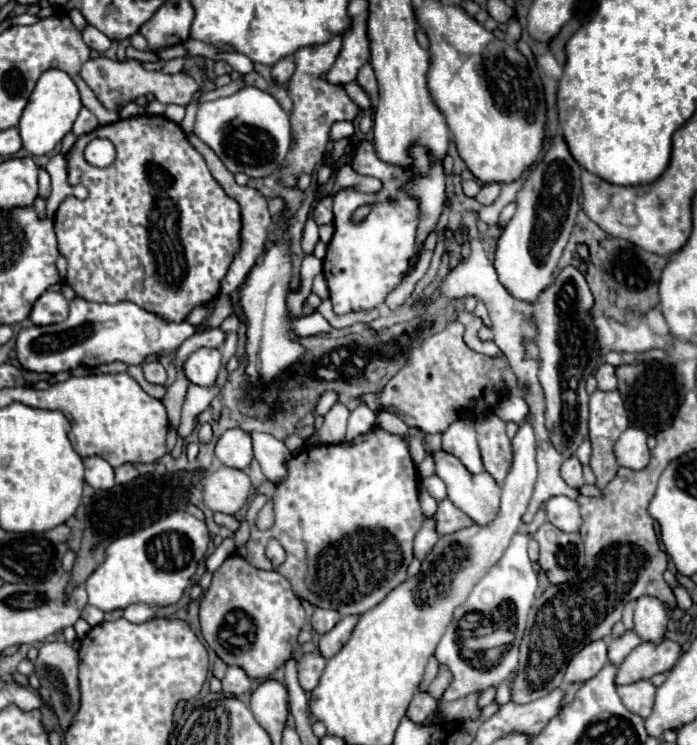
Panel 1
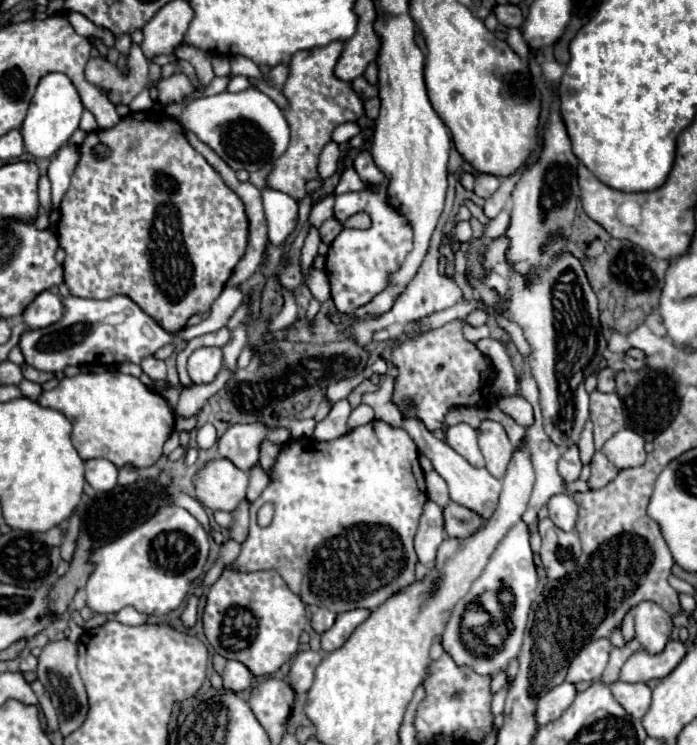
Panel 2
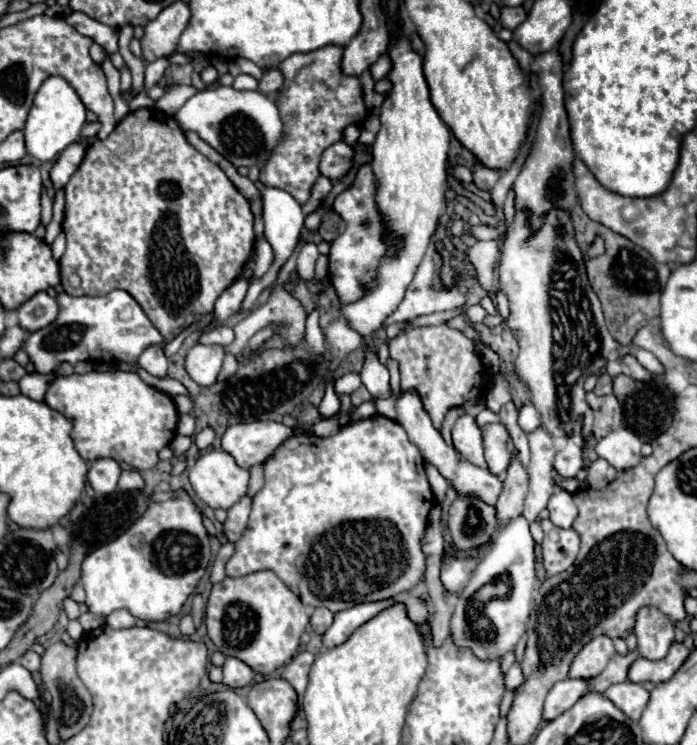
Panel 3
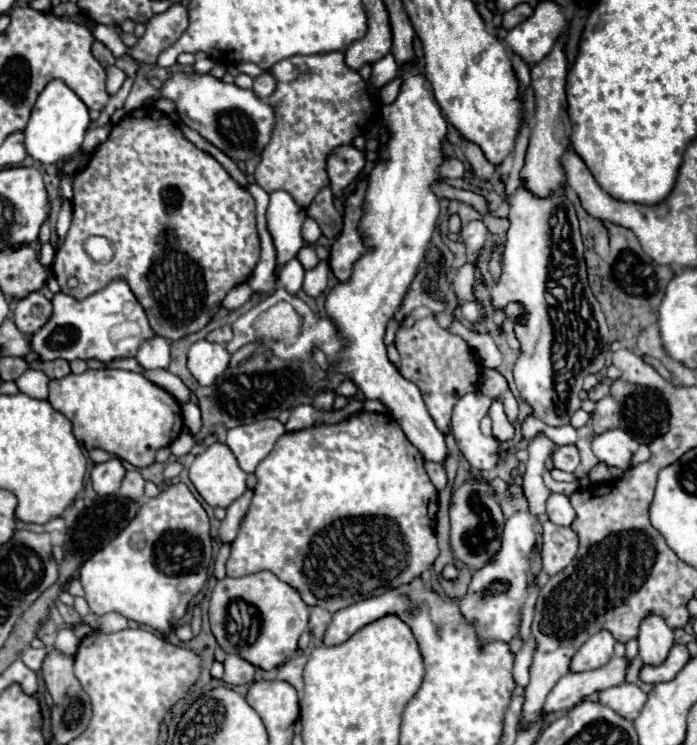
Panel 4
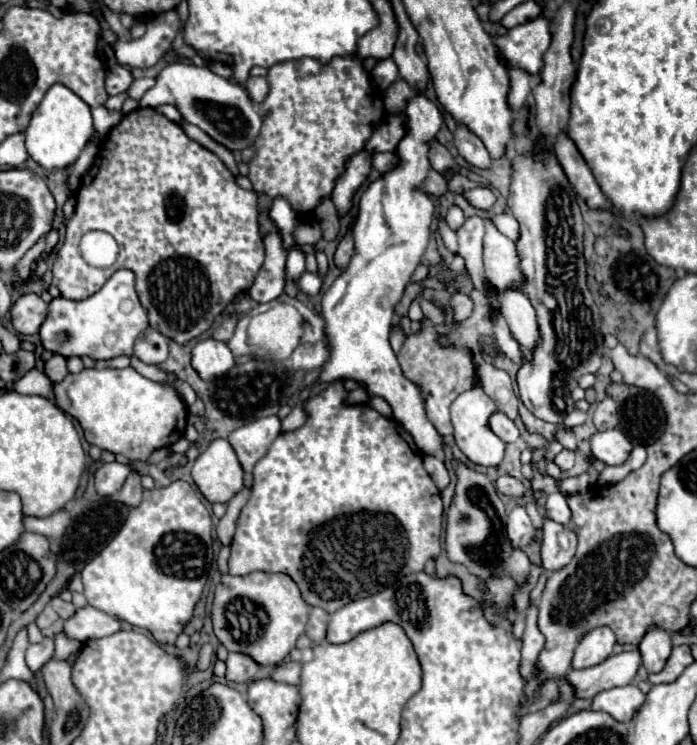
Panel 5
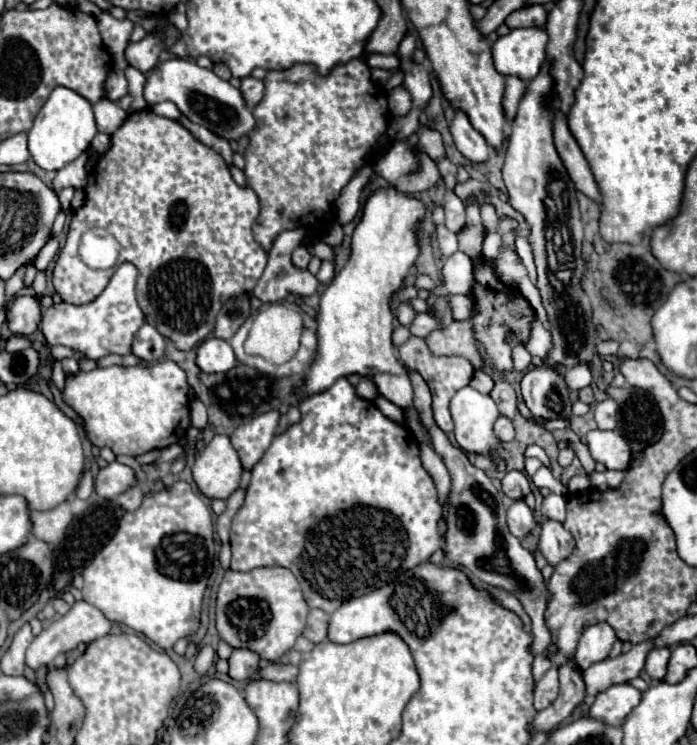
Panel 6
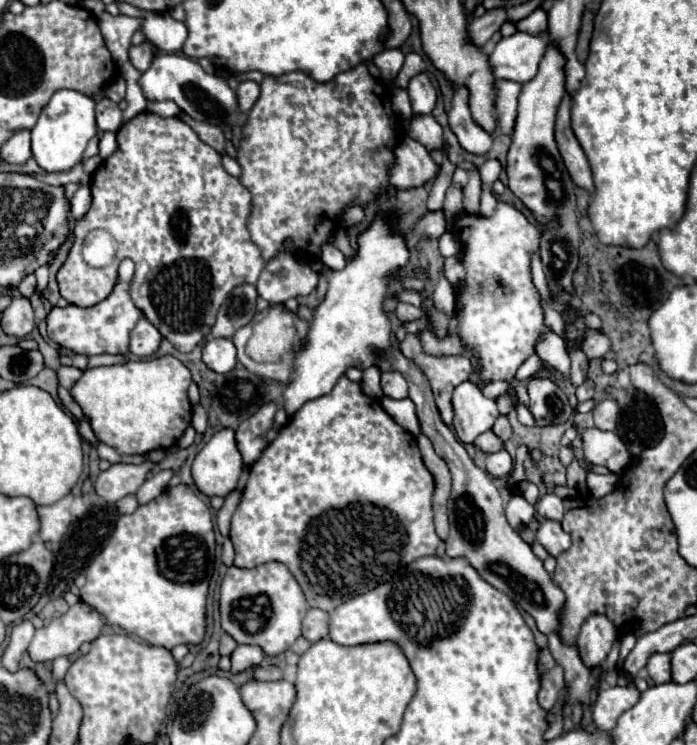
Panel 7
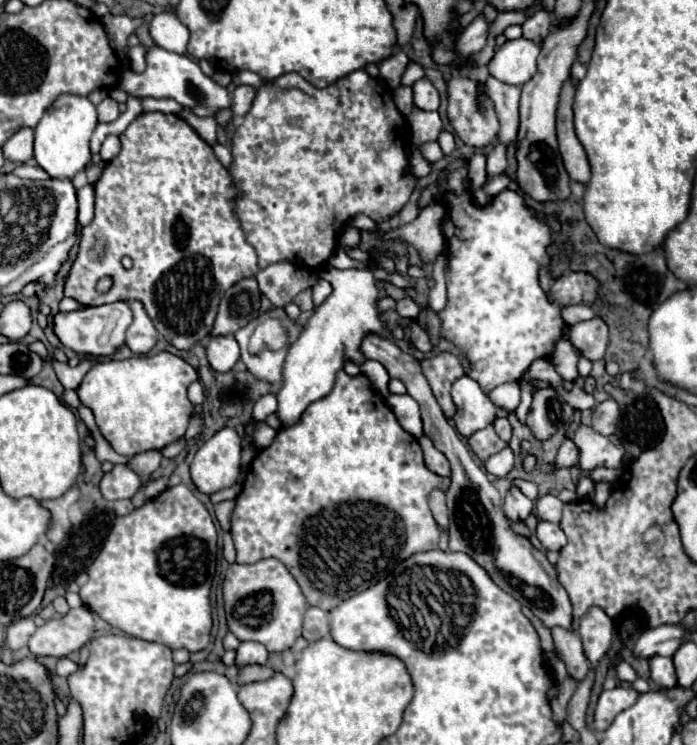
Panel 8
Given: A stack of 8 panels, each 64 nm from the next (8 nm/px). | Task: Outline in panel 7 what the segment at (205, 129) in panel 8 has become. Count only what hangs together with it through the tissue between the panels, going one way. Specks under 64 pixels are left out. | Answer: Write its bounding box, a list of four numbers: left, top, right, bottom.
[178,112,226,154]

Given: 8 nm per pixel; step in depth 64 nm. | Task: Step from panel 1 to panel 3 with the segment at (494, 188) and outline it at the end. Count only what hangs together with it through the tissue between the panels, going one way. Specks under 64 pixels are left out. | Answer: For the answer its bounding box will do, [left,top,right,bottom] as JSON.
[472,160,498,190]

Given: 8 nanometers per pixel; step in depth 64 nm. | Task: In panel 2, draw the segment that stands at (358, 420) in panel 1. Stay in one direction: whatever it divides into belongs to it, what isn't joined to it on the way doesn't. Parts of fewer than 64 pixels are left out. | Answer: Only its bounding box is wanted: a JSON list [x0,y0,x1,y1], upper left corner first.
[348,404,374,430]

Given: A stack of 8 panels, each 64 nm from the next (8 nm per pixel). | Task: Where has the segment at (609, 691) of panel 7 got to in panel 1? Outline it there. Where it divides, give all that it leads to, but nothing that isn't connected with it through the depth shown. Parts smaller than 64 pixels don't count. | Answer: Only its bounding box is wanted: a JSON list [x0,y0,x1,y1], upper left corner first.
[616,680,656,718]

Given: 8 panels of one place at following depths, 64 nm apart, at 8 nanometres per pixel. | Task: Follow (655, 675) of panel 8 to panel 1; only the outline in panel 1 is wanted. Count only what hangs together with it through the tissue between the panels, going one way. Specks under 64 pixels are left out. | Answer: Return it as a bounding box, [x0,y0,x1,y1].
[634,596,670,644]

